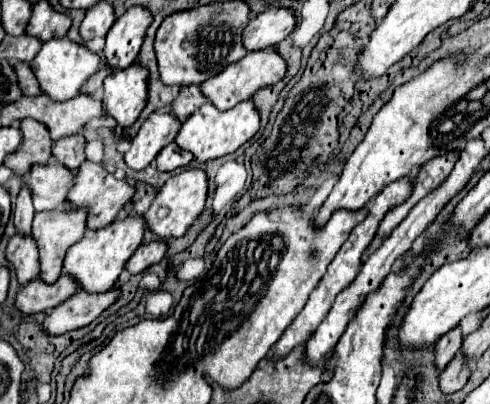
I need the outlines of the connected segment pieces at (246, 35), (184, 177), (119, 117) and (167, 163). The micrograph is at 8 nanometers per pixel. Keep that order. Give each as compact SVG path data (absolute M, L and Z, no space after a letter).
M270 8L254 16L242 32L242 44L248 52L268 50L282 42L296 26L296 16L286 8Z
M186 170L178 176L172 176L156 194L154 202L150 208L144 212L144 220L148 228L160 238L180 238L186 234L190 224L202 214L204 202L206 202L206 192L208 192L208 178L202 170Z
M132 64L126 70L116 70L104 80L104 114L114 118L118 126L130 128L146 106L148 70Z
M172 142L172 144L168 144L166 148L162 148L160 154L156 156L156 168L158 168L160 172L174 172L176 168L186 166L190 160L192 160L192 154L180 150L180 148Z

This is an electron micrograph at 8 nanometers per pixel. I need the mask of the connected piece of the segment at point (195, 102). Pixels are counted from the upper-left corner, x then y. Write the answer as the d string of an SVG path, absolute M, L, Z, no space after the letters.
M182 86L178 98L170 104L170 112L178 118L178 120L186 120L192 112L196 112L196 108L200 108L206 102L206 98L202 96L198 86Z

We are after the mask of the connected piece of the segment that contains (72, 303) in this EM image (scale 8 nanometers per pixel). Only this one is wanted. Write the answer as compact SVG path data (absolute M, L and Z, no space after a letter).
M116 288L102 294L88 294L80 290L60 306L52 308L50 314L46 314L42 328L48 336L62 336L66 332L78 330L96 320L118 296L120 290Z

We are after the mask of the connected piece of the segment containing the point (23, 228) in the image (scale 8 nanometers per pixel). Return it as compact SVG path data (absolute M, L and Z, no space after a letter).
M22 186L18 200L16 200L16 210L14 210L14 226L16 226L16 234L20 236L28 236L30 234L30 224L34 218L34 208L32 208L32 198L30 198L30 190L26 186Z

